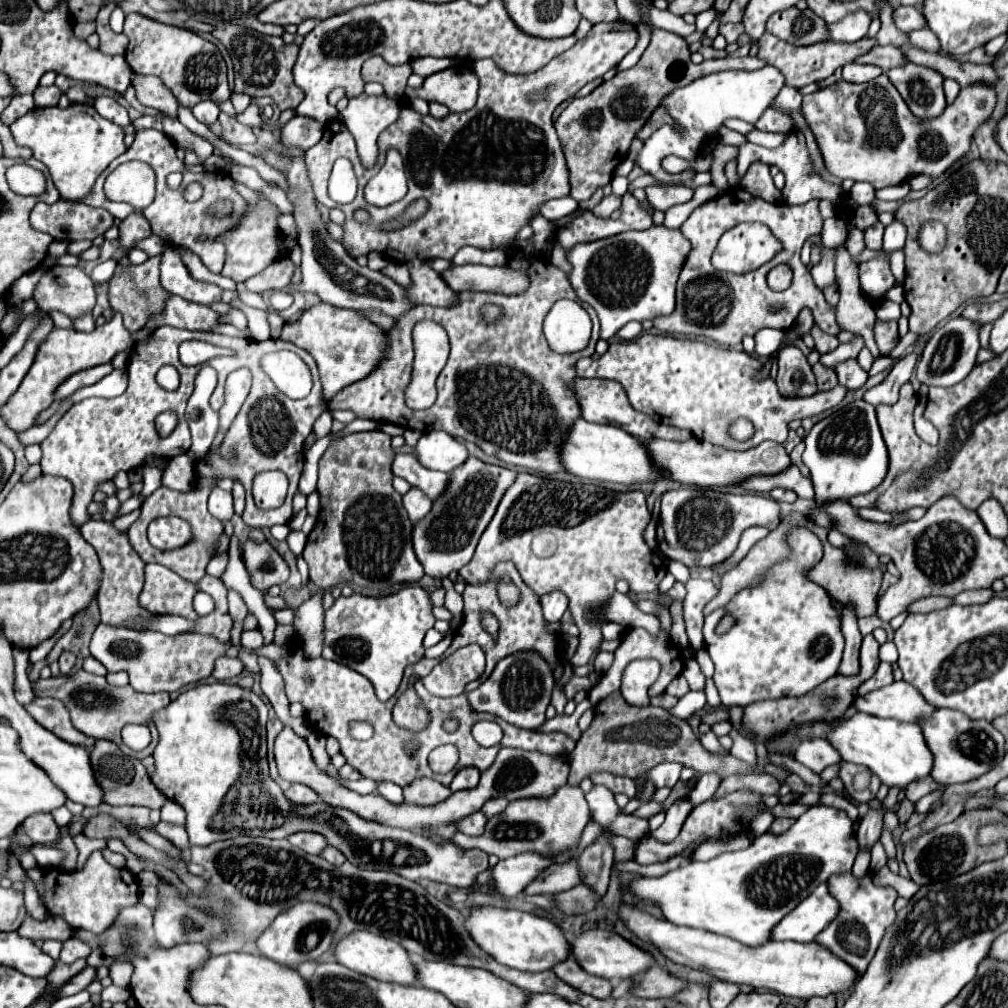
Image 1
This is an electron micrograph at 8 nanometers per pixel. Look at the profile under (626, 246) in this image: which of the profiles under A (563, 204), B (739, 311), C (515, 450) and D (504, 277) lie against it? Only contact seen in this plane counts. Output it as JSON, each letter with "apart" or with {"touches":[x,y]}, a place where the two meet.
{"A":"apart","B":{"touches":[676,283]},"C":{"touches":[596,315]},"D":"apart"}

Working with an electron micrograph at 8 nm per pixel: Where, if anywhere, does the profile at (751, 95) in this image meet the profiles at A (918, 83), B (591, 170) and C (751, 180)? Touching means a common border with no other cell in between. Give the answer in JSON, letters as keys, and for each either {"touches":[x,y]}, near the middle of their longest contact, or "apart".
{"A":"apart","B":{"touches":[710,74]},"C":"apart"}

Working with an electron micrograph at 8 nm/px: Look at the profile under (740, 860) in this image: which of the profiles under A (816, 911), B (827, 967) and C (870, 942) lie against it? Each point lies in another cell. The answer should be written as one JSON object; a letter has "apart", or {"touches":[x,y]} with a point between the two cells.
{"A":{"touches":[793,908]},"B":{"touches":[715,932]},"C":{"touches":[837,873]}}

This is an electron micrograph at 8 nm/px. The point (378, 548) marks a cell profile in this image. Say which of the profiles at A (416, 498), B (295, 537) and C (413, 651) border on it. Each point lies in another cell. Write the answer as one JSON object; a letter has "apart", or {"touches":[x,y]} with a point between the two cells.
{"A":{"touches":[406,511]},"B":{"touches":[304,545]},"C":{"touches":[406,583]}}

